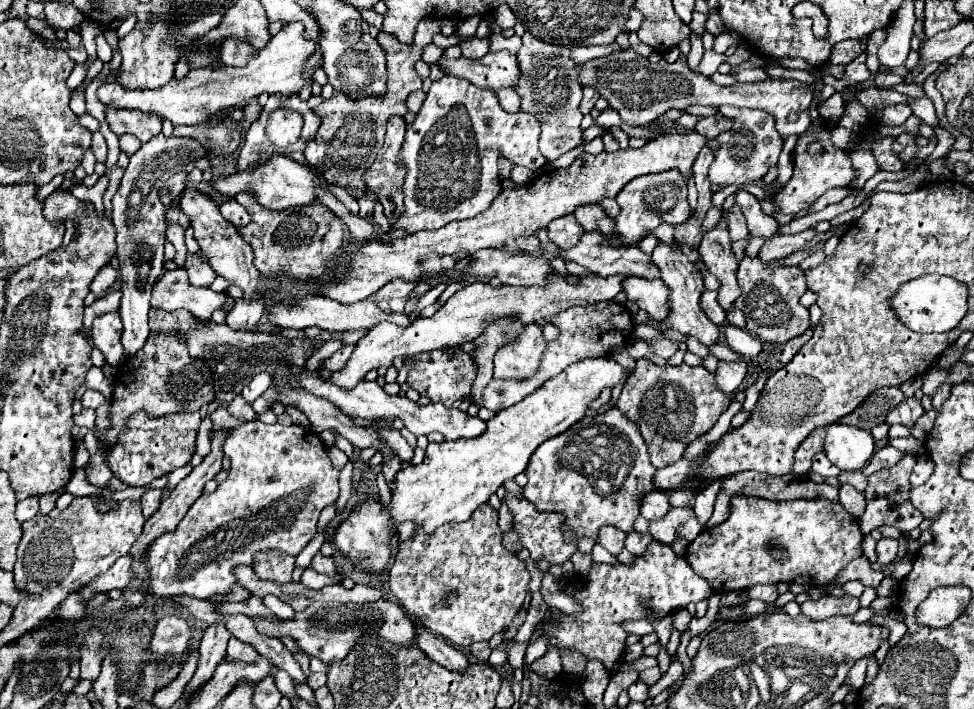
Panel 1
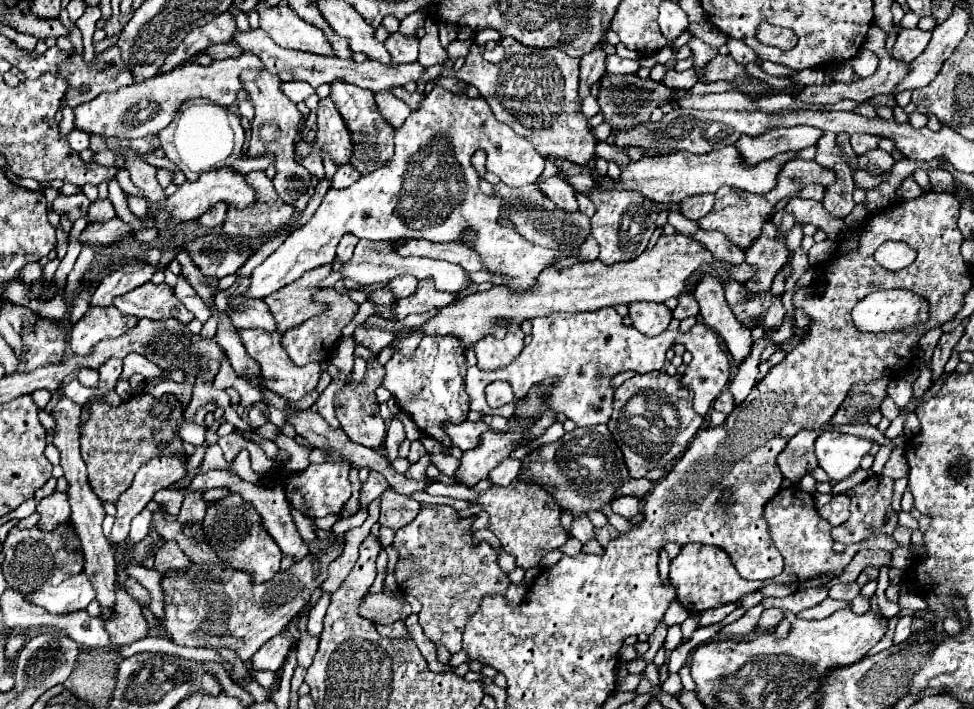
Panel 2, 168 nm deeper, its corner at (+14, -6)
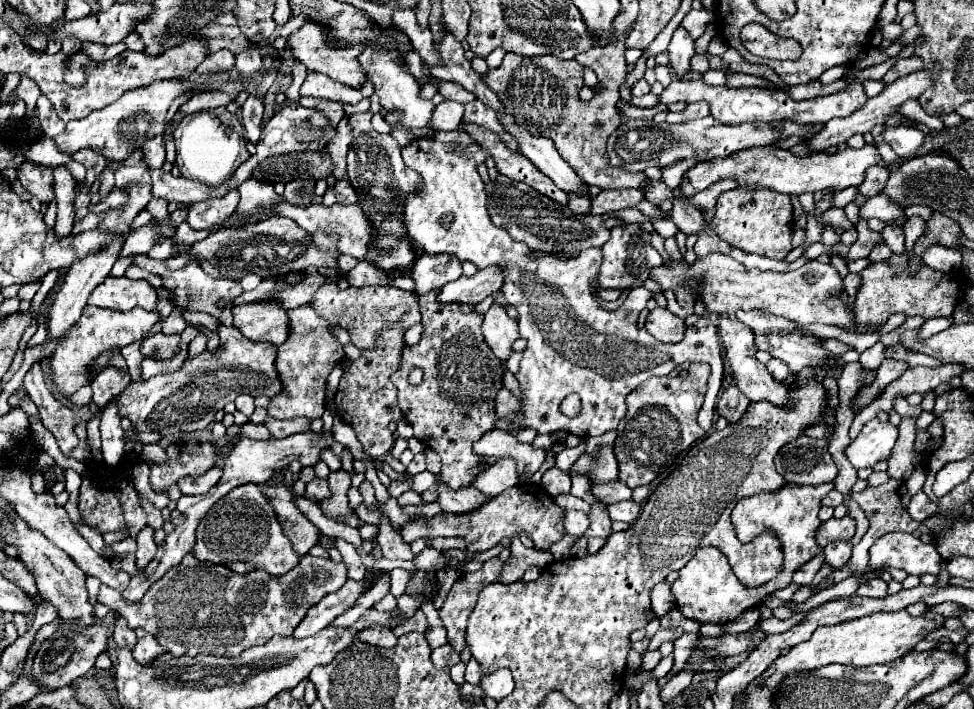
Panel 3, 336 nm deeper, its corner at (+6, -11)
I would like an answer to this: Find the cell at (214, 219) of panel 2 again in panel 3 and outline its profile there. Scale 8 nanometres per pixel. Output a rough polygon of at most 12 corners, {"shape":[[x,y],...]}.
{"shape":[[236,189],[190,205],[192,229],[214,229],[234,213]]}

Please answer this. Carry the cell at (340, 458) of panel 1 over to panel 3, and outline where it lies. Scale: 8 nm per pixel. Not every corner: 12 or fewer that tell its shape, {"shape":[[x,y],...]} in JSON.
{"shape":[[246,423],[242,427],[244,437],[272,439],[264,425]]}

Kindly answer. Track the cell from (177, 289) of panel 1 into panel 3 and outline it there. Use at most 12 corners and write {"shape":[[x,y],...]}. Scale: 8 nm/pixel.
{"shape":[[108,277],[88,303],[130,311],[156,309],[148,281]]}

